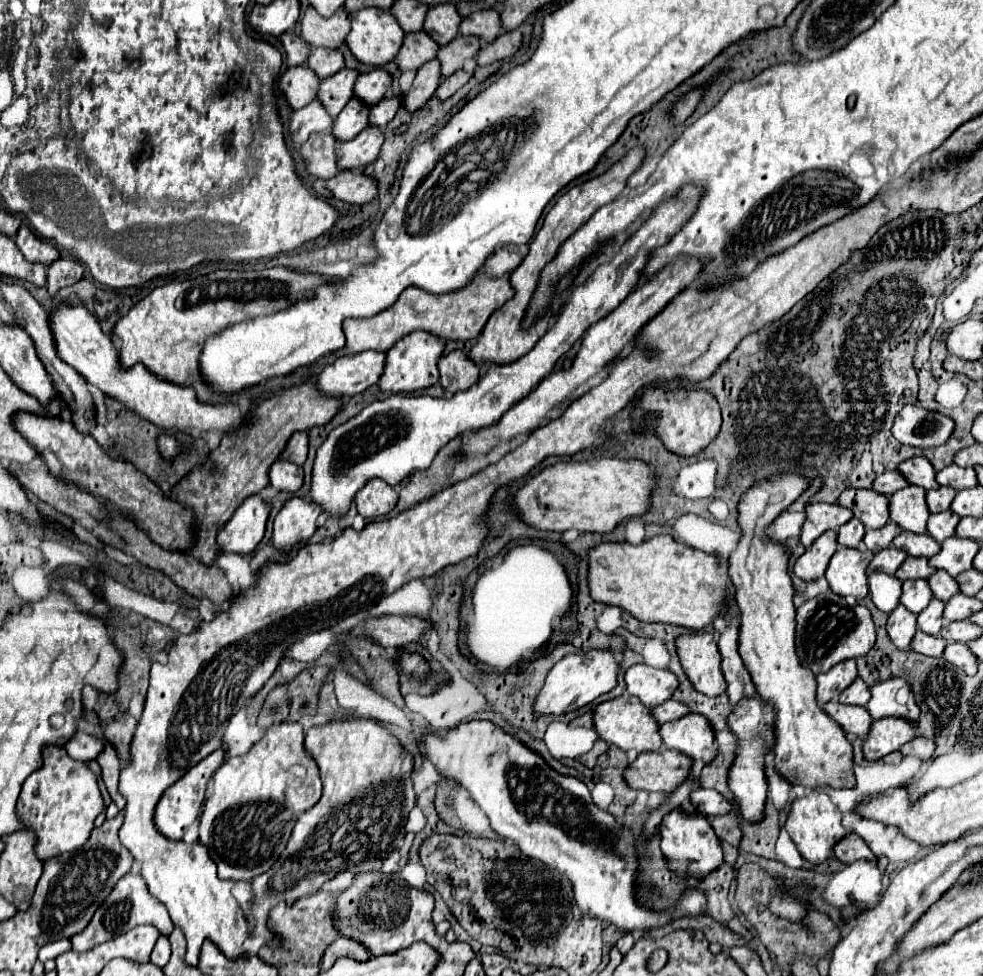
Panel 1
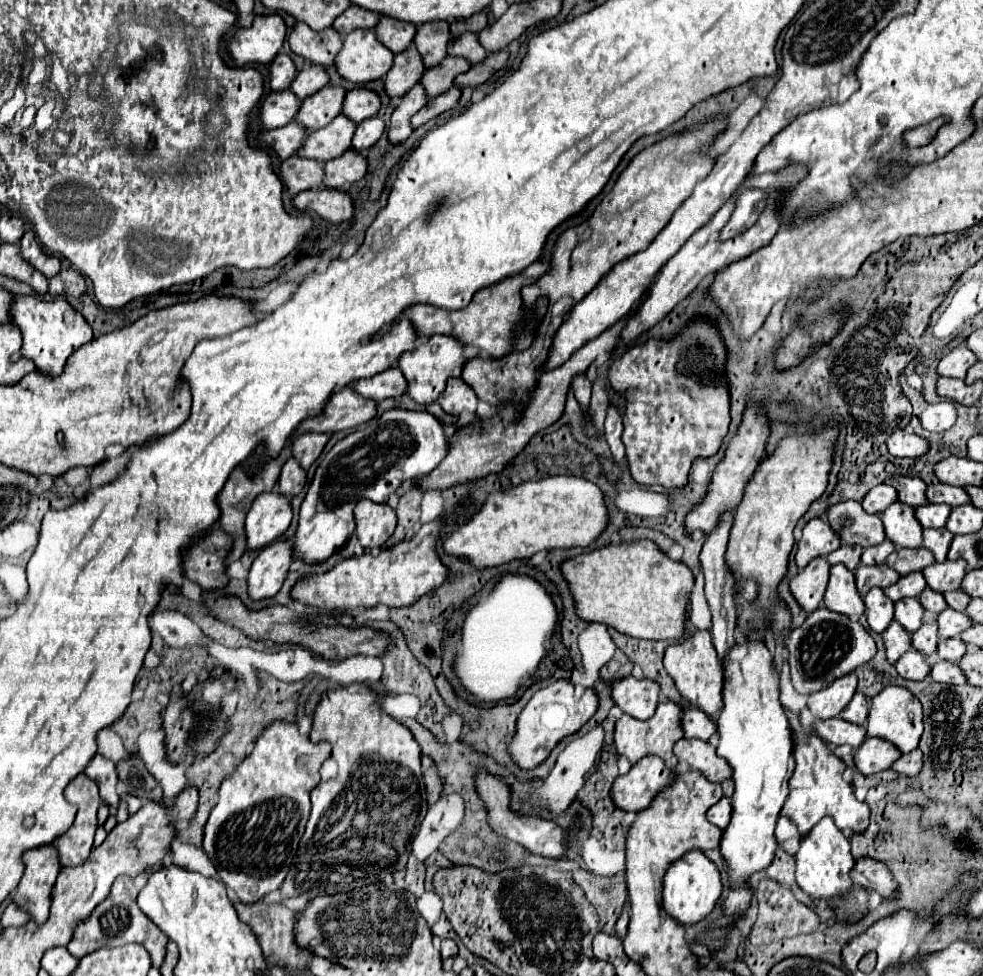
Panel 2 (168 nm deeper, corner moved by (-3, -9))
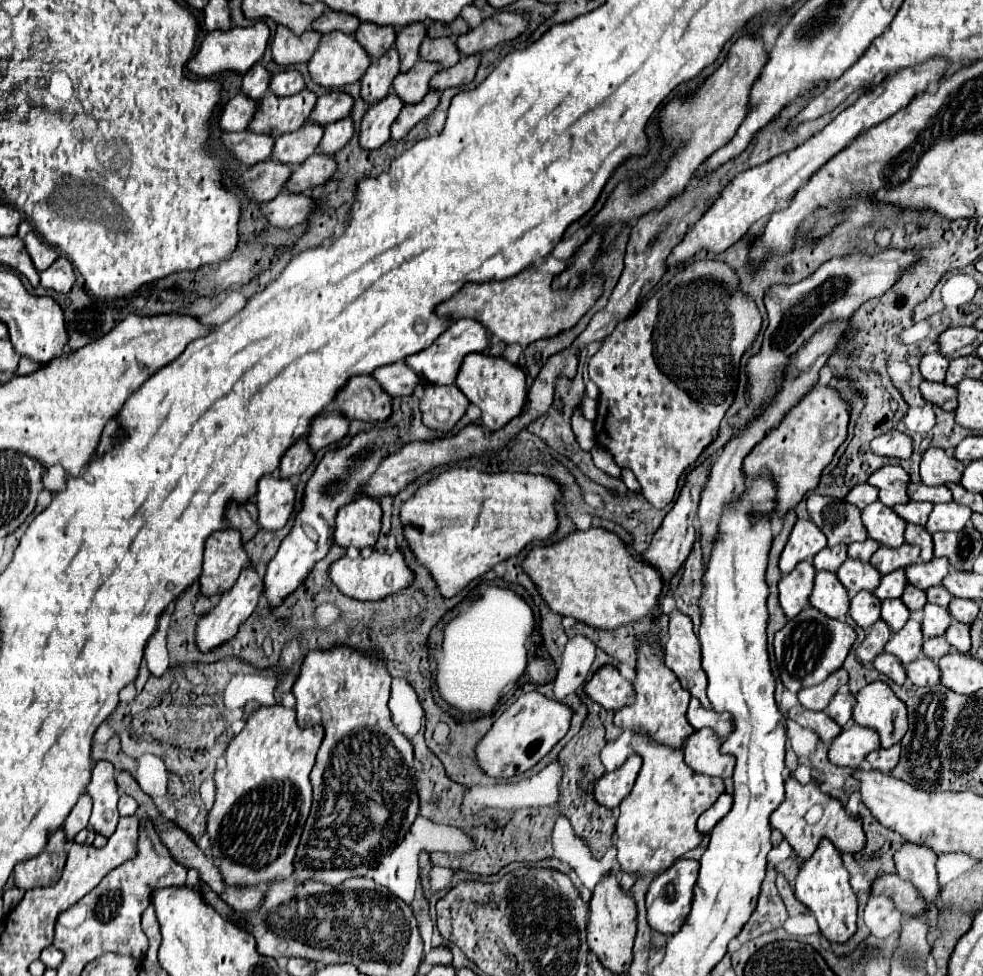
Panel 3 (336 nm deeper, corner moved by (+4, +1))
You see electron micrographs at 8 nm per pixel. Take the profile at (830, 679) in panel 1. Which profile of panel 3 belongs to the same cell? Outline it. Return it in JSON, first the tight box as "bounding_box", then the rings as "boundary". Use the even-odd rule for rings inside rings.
{"bounding_box":[797,667,849,711],"boundary":[[[841,667],[837,669],[835,673],[831,673],[823,683],[819,685],[813,685],[813,687],[807,687],[807,689],[801,689],[797,693],[799,697],[799,703],[805,707],[805,709],[813,709],[813,711],[823,711],[829,701],[833,699],[833,695],[837,693],[837,689],[841,685],[845,685],[849,679],[847,671]]]}

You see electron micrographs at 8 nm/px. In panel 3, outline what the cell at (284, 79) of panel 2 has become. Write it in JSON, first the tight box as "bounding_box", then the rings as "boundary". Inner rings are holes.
{"bounding_box":[241,63,271,99],"boundary":[[[255,63],[255,67],[251,67],[243,75],[241,91],[253,99],[261,99],[265,95],[265,91],[269,89],[269,81],[271,81],[271,73],[267,71],[267,67],[263,67],[261,63]]]}

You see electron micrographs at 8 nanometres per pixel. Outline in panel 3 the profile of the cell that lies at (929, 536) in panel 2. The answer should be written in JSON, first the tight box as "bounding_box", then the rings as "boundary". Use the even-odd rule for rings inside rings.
{"bounding_box":[905,525,933,561],"boundary":[[[907,525],[905,541],[921,547],[921,561],[931,561],[933,559],[933,539],[931,539],[931,533],[925,527]]]}

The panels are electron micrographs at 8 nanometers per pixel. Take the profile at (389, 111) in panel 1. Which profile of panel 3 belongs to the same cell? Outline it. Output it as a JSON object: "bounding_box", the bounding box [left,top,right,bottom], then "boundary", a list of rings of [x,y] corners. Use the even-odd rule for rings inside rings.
{"bounding_box":[321,117,355,155],"boundary":[[[349,117],[341,119],[341,121],[335,121],[335,123],[329,123],[325,127],[325,135],[323,135],[323,141],[321,141],[321,149],[329,155],[341,151],[353,137],[355,129],[353,129],[353,123]]]}

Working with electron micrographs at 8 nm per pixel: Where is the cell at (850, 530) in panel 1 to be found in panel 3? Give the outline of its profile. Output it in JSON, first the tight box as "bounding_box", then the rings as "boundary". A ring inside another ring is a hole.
{"bounding_box":[813,545,847,571],"boundary":[[[835,545],[835,547],[821,549],[815,555],[813,565],[815,565],[817,571],[821,571],[821,569],[825,569],[825,571],[837,571],[845,559],[847,559],[847,545]]]}

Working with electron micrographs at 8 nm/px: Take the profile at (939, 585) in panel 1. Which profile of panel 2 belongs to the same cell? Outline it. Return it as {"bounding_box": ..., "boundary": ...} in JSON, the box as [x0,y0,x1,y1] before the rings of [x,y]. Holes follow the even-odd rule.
{"bounding_box":[918,587,948,613],"boundary":[[[928,587],[924,589],[924,593],[918,595],[918,601],[926,611],[934,611],[934,613],[942,613],[948,607],[946,601],[942,601],[942,593],[934,593]]]}

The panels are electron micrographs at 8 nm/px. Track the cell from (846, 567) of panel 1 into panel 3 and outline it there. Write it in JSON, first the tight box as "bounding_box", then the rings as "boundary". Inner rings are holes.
{"bounding_box":[811,571,849,619],"boundary":[[[819,571],[815,577],[815,589],[811,593],[811,605],[821,613],[841,619],[849,611],[847,589],[839,583],[837,575],[831,571]]]}

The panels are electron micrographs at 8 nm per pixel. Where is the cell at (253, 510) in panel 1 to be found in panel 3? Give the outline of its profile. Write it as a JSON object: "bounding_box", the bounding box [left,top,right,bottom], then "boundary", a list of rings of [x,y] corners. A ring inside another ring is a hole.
{"bounding_box":[257,477,295,531],"boundary":[[[261,477],[257,485],[259,527],[265,531],[279,531],[285,527],[295,503],[295,489],[289,479]]]}

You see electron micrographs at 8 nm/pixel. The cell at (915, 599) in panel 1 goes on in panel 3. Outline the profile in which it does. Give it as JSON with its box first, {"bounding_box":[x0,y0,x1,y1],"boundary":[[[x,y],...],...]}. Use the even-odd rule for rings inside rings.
{"bounding_box":[881,599,909,631],"boundary":[[[887,599],[881,603],[881,619],[891,627],[891,631],[899,631],[909,619],[907,607],[903,607],[901,599]]]}

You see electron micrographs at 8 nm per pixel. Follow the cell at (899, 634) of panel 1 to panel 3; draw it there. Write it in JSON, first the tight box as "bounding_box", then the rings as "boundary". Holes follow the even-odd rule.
{"bounding_box":[857,619,893,663],"boundary":[[[881,619],[869,629],[865,641],[861,643],[861,647],[857,649],[857,657],[861,663],[871,663],[879,653],[883,653],[887,641],[891,639],[893,631],[889,631],[887,623],[883,623]]]}

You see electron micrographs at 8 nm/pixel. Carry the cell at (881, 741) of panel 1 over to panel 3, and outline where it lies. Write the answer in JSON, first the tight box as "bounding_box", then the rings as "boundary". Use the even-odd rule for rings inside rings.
{"bounding_box":[829,725,881,767],"boundary":[[[851,725],[851,729],[843,729],[829,745],[829,759],[841,767],[859,767],[865,757],[877,749],[881,747],[875,731],[861,725]]]}

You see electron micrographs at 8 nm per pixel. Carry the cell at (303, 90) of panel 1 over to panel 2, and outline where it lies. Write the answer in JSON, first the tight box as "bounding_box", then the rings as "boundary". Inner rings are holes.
{"bounding_box":[258,91,298,129],"boundary":[[[282,91],[282,93],[270,93],[258,113],[258,121],[262,129],[276,129],[276,127],[284,127],[294,119],[294,113],[298,111],[298,97],[294,97],[294,93]]]}

